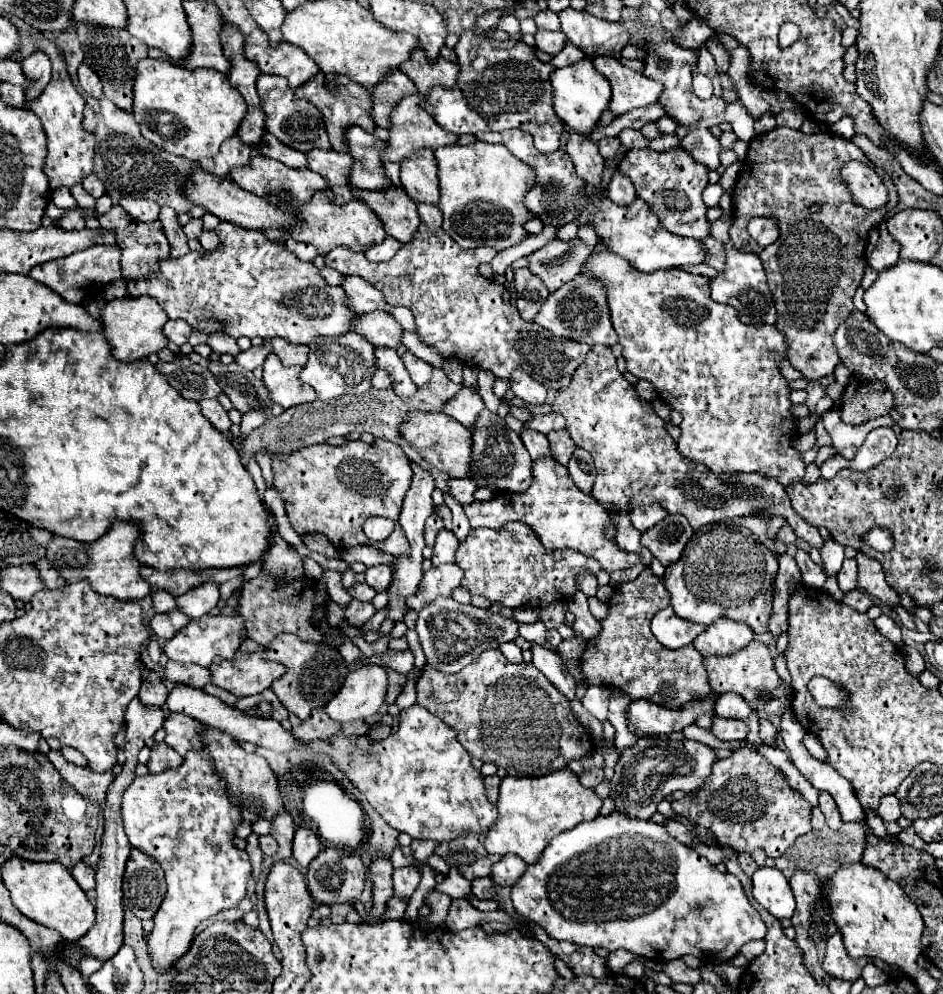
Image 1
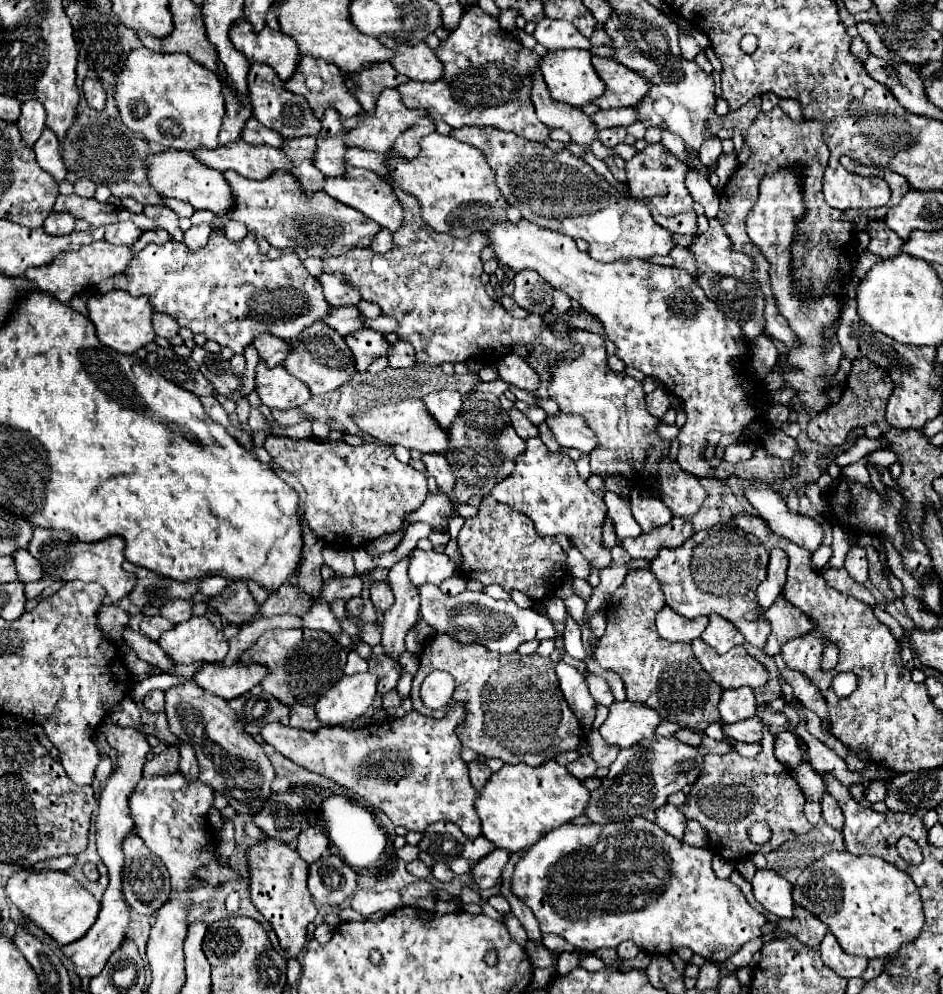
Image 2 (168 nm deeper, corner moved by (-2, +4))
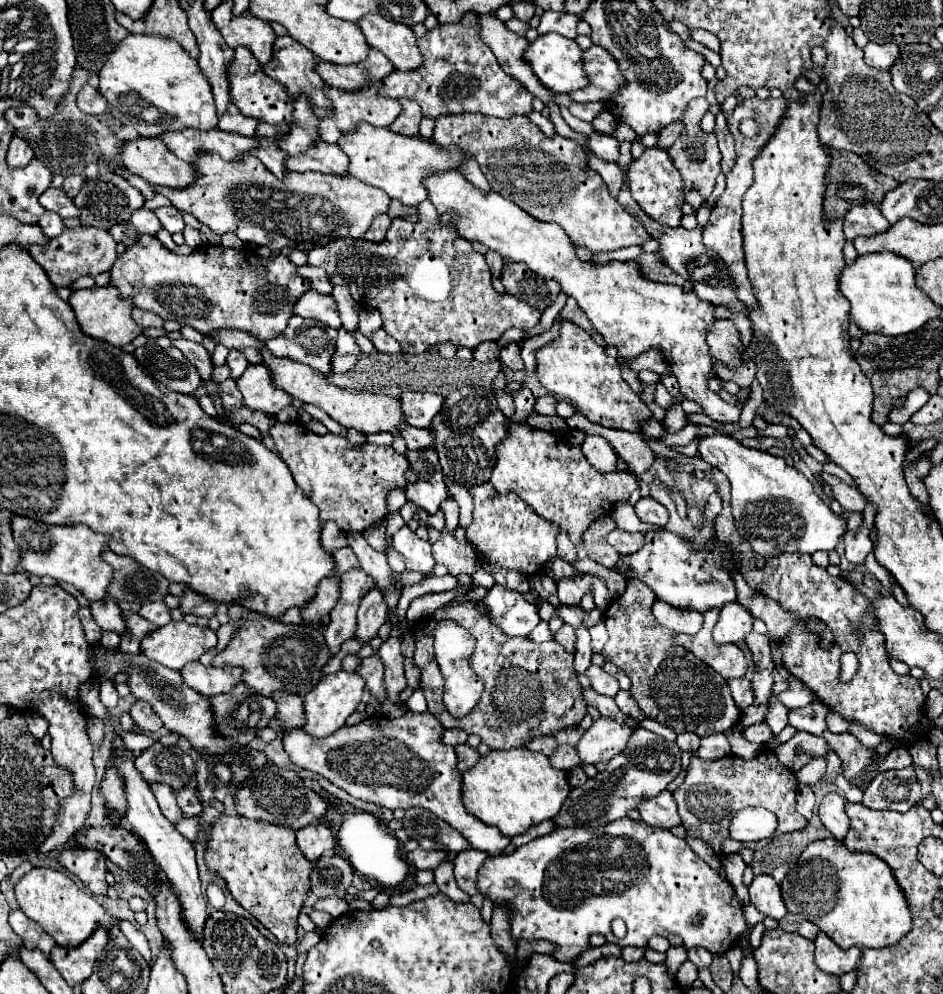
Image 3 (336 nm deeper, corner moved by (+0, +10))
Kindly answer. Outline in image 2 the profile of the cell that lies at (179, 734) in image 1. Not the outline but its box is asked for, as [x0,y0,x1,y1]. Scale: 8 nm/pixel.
[179,742,199,780]

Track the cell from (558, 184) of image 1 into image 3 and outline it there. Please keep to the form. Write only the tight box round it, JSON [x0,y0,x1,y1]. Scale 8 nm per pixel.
[433,114,651,254]

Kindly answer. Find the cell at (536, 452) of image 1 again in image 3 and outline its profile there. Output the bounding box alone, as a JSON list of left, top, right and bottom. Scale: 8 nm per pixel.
[495,392,515,418]

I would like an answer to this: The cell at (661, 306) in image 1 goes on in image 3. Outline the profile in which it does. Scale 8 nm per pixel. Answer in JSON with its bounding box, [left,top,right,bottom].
[425,172,739,420]

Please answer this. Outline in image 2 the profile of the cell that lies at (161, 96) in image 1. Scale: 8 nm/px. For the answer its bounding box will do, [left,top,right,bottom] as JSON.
[115,46,225,150]

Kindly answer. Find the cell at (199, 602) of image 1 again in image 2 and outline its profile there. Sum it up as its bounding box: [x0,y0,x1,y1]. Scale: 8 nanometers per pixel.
[159,600,193,624]

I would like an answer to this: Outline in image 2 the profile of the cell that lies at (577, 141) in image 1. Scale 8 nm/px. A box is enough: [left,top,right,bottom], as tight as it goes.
[531,70,597,146]

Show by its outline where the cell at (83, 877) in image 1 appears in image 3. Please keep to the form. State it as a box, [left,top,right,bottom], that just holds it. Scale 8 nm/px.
[59,850,107,894]

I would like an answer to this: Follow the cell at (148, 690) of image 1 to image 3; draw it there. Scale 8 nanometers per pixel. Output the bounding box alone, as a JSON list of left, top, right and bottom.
[131,700,163,732]

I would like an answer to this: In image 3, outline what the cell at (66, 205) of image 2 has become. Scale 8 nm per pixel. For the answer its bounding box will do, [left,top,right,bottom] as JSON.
[39,188,81,218]

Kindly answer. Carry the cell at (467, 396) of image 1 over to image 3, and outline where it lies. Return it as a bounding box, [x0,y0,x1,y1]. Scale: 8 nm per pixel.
[401,392,443,428]

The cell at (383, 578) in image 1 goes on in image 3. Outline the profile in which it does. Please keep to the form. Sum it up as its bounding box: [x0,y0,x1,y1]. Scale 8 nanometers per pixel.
[357,588,387,642]

